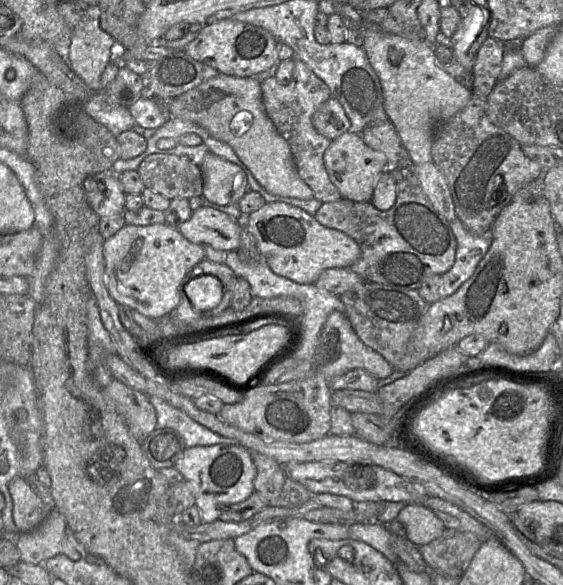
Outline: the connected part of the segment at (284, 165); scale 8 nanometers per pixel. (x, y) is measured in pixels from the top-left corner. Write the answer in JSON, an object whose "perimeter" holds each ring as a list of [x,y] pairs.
{"perimeter":[[[219,73],[170,100],[169,118],[195,123],[215,139],[227,143],[270,194],[311,200],[314,198],[313,192],[299,177],[288,142],[279,134],[266,113],[260,83],[252,77]]]}

